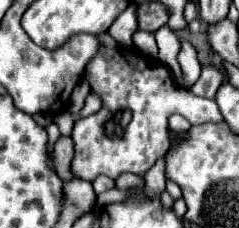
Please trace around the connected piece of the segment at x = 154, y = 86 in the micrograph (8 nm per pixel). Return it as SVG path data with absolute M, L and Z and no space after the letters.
M107 32L97 38L99 52L87 64L85 80L89 82L91 92L101 98L101 110L77 120L71 134L75 142L71 168L79 178L93 182L101 174L117 178L123 172L147 172L155 160L169 150L167 118L171 114L183 114L191 124L223 120L215 100L199 98L189 90L183 90L173 80L171 70L157 58L149 58L139 50L119 44Z

